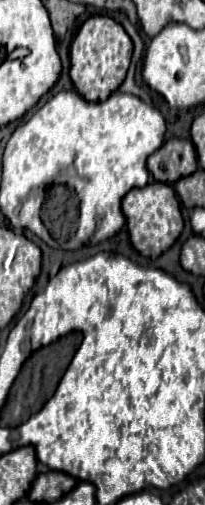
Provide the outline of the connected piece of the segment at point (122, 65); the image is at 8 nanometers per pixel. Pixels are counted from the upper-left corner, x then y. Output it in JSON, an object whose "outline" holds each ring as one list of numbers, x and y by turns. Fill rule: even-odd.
{"outline":[[91,16,79,28,69,48,69,58,71,58,69,76,81,98,87,102,107,100,125,80,131,54,133,54,133,44,121,24,117,24,109,16]]}

